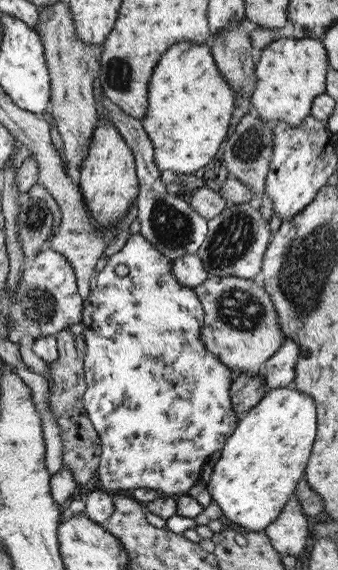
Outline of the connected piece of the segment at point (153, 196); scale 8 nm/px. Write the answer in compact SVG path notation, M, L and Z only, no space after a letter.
M107 97L102 98L102 107L107 113L108 121L115 125L118 133L125 139L135 159L135 176L138 182L135 217L138 220L137 233L150 242L169 260L192 255L197 252L207 232L207 221L192 210L182 198L169 194L160 180L161 171L154 165L153 145L142 127L141 121L122 111Z

